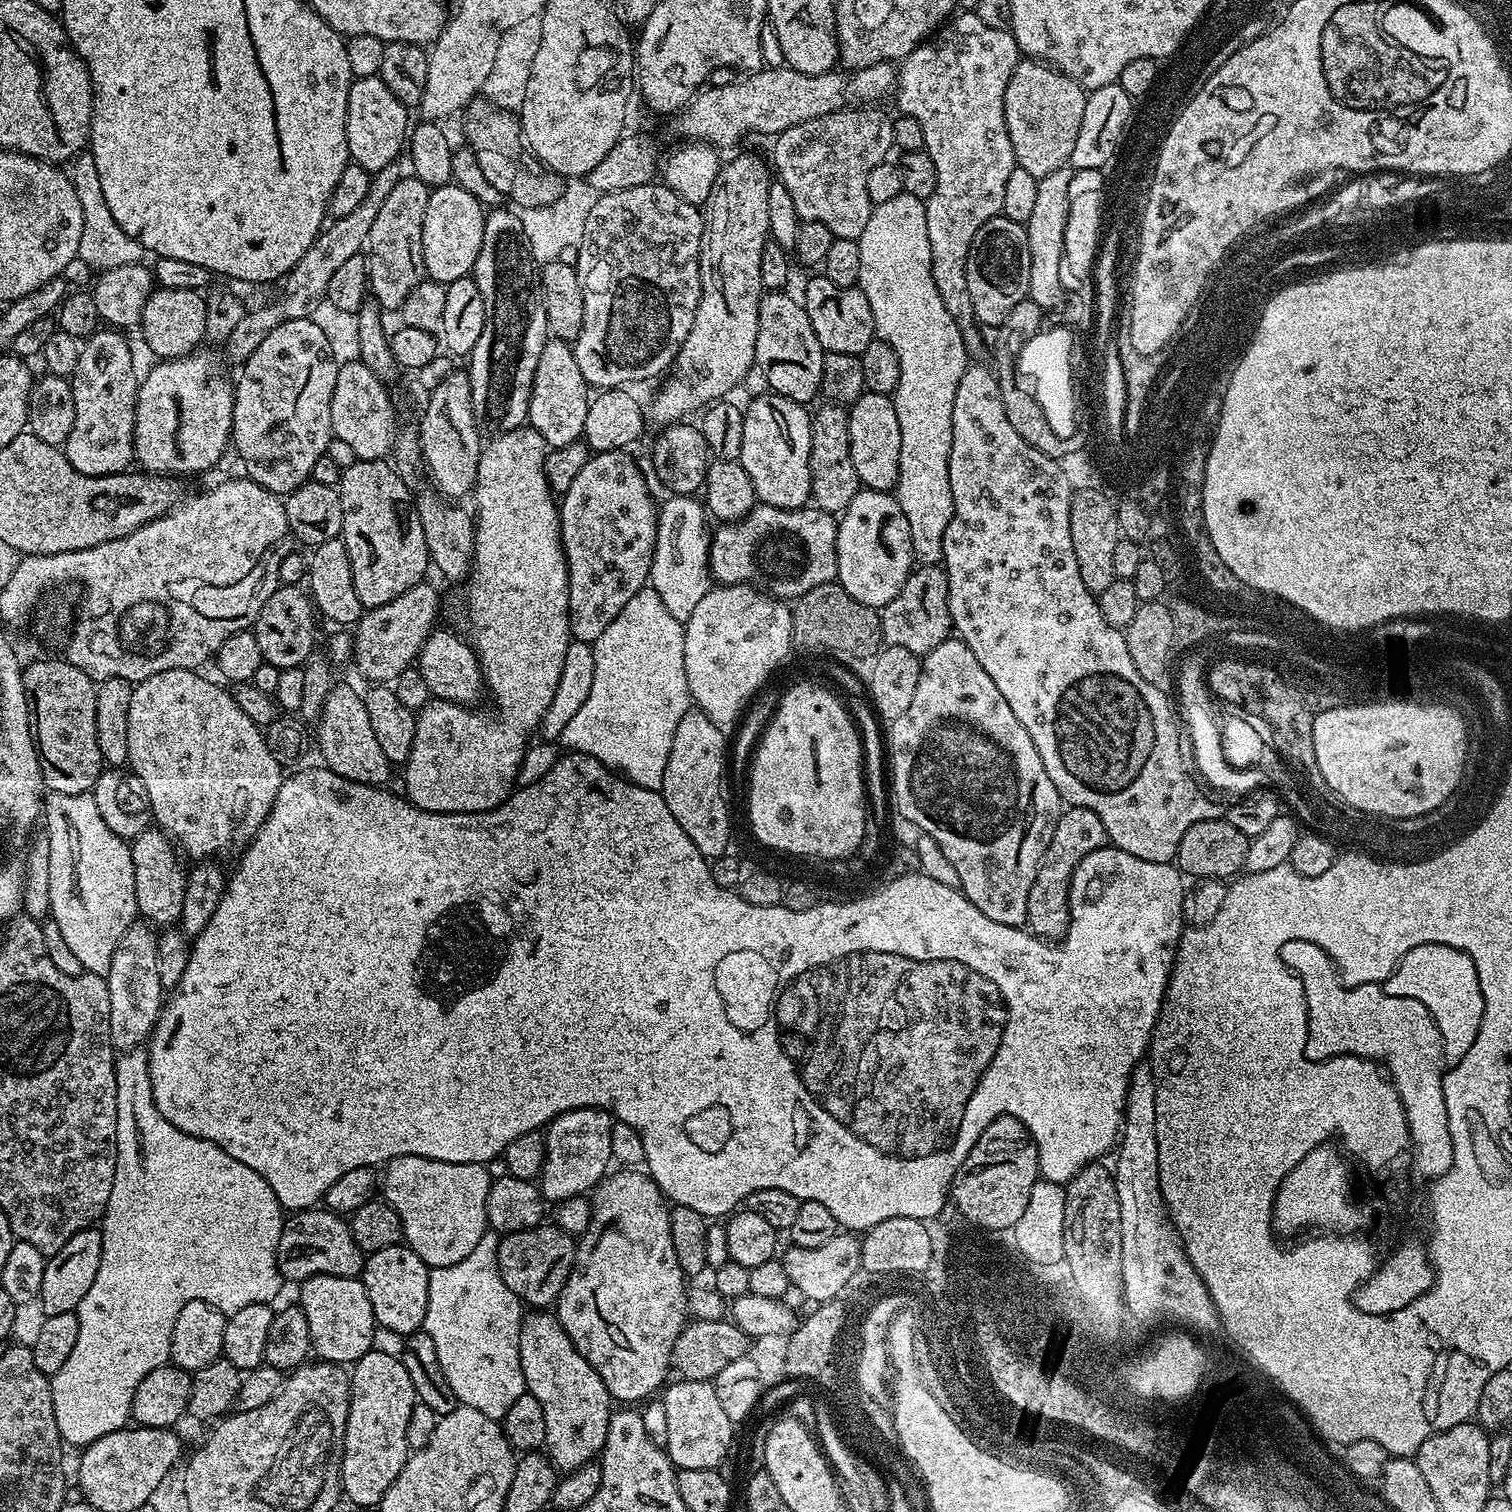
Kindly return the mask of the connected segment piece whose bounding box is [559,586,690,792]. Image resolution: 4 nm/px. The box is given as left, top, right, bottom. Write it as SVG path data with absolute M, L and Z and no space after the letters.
M645 586L642 590L638 590L638 594L634 594L634 598L630 598L630 602L626 602L626 606L622 606L622 610L618 610L618 618L614 618L614 622L606 626L602 638L598 638L591 647L594 654L594 684L590 689L590 694L586 697L585 705L562 730L559 743L565 744L565 749L593 756L598 762L602 762L607 768L611 768L613 772L623 776L632 784L642 786L646 790L660 792L666 770L666 758L670 758L670 746L674 742L674 730L678 730L678 722L682 722L682 714L686 714L690 707L686 662L684 661L684 624L666 610L665 603L651 586Z

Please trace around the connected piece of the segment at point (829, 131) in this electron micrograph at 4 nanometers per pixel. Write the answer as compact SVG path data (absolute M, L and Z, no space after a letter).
M849 106L841 111L819 116L817 120L790 126L790 130L781 132L771 141L771 167L775 175L776 172L780 175L777 176L779 183L784 184L785 189L790 192L801 221L822 222L822 226L832 231L833 237L859 241L862 230L866 230L866 222L870 222L874 207L870 202L870 194L866 194L866 177L870 175L870 170L874 170L874 166L889 159L888 151L893 151L892 121L893 117L887 116L880 106Z

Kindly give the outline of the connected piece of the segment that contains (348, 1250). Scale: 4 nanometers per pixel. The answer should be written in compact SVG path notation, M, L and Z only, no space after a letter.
M323 1206L296 1210L285 1219L282 1238L278 1238L276 1265L285 1281L303 1282L312 1276L355 1276L364 1271L366 1253L352 1237L349 1221Z

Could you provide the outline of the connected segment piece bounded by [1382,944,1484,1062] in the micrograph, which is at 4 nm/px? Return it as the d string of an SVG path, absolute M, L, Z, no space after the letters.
M1423 944L1414 946L1398 962L1398 966L1382 985L1386 994L1394 994L1398 998L1414 998L1430 1010L1434 1022L1444 1040L1446 1056L1449 1061L1461 1060L1474 1046L1474 1038L1478 1038L1478 1026L1482 1026L1484 999L1478 982L1478 974L1470 954L1445 944Z

